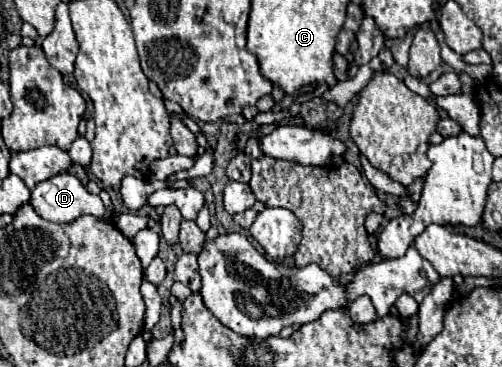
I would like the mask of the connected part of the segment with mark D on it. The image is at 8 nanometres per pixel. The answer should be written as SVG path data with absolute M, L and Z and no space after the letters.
M58 174L32 190L30 204L42 218L68 224L80 216L94 216L100 222L110 222L108 210L100 196L94 196L72 174Z

